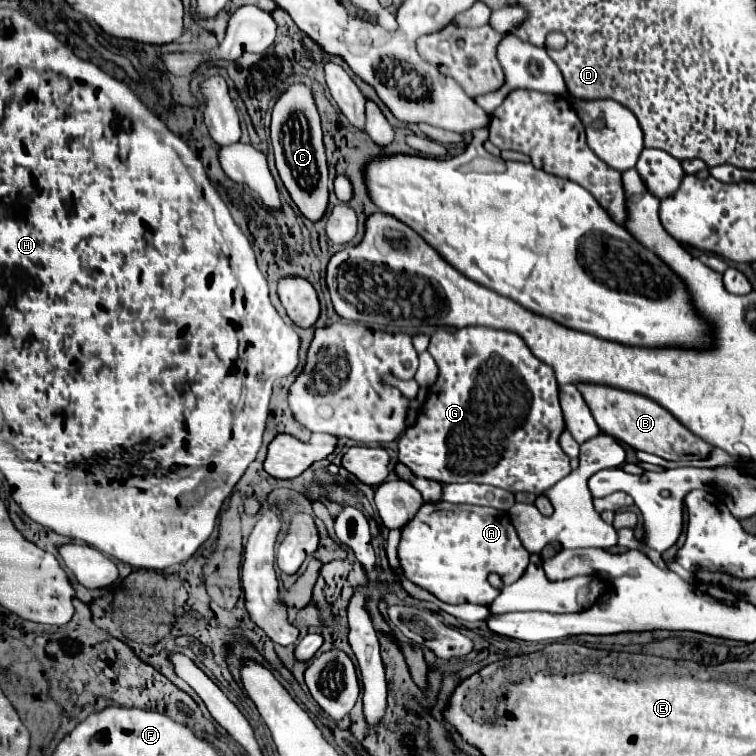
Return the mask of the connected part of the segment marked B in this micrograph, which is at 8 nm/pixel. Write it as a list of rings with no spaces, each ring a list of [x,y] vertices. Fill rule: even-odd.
[[[578,384],[590,412],[600,426],[602,432],[626,442],[628,446],[654,452],[666,460],[690,460],[708,454],[708,444],[694,436],[688,428],[684,428],[668,410],[660,404],[652,402],[646,396],[624,392],[610,386],[596,386],[596,384]]]

